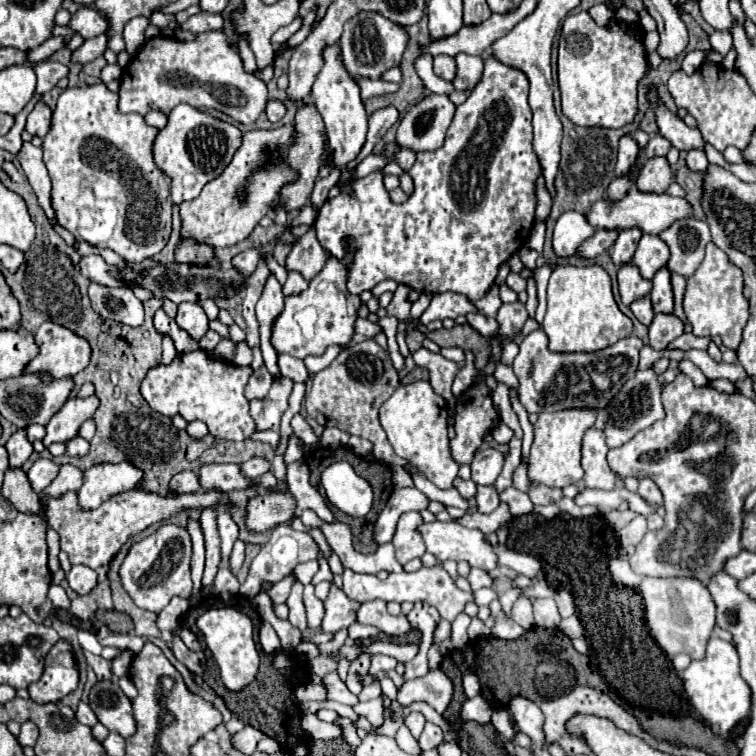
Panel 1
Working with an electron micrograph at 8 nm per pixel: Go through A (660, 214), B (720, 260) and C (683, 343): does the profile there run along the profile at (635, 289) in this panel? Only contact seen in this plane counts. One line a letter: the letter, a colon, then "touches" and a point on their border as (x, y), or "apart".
A: apart
B: apart
C: apart

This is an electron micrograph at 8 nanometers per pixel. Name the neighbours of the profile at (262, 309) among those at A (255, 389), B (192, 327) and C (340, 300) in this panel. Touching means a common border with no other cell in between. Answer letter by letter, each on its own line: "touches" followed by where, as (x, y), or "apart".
A: touches (269, 371)
B: apart
C: touches (272, 327)

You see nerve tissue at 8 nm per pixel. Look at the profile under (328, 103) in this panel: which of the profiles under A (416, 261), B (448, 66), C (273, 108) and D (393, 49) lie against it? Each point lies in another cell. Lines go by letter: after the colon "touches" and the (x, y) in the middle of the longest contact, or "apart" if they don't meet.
A: touches (352, 189)
B: apart
C: apart
D: touches (349, 72)

